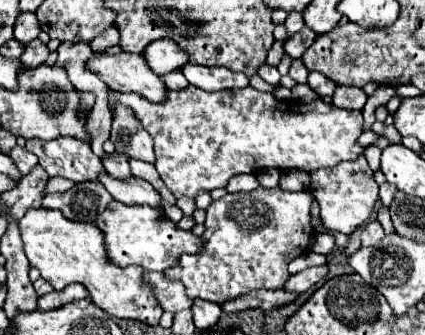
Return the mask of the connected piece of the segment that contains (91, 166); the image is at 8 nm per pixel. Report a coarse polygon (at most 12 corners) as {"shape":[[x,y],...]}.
{"shape":[[60,136],[26,140],[50,176],[96,180],[102,160],[90,144]]}

